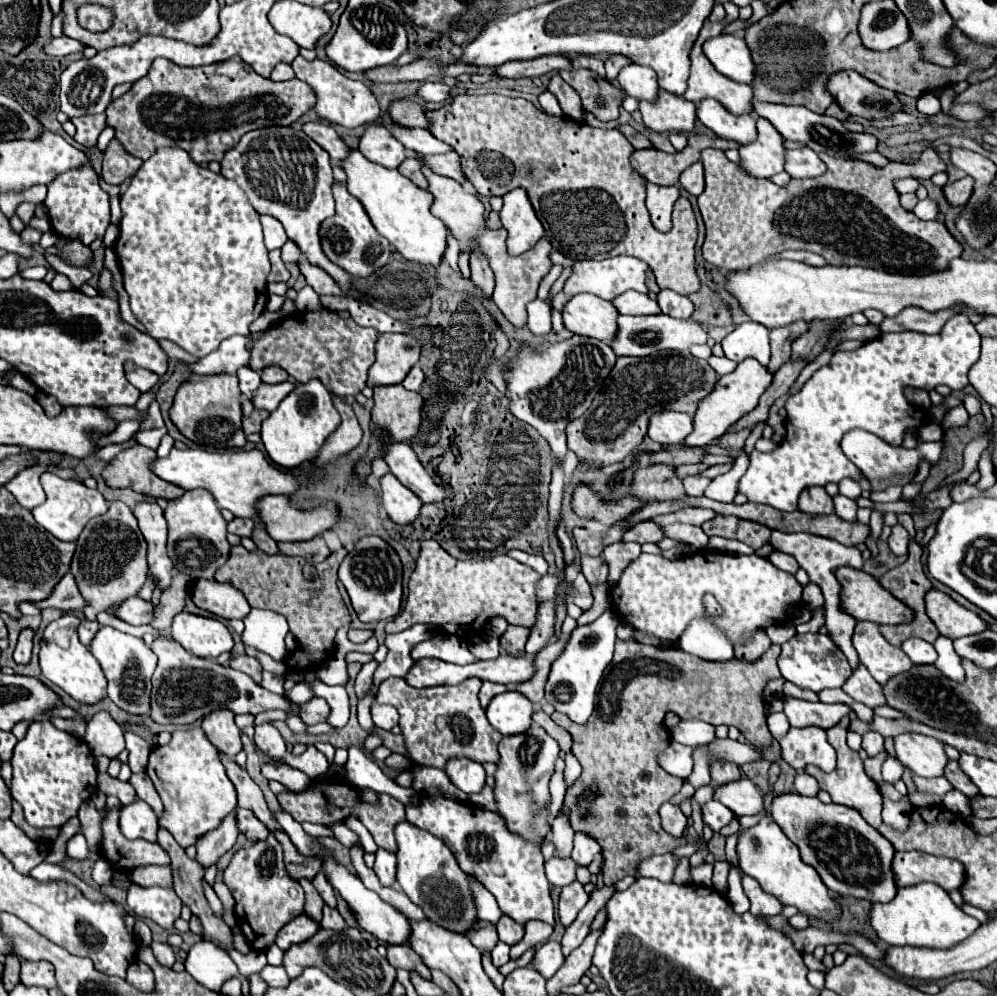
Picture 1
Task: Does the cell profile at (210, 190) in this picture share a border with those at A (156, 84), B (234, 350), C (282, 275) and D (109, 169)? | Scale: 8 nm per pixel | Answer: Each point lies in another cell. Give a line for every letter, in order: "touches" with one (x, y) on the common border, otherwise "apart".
A: touches (175, 147)
B: touches (222, 341)
C: touches (270, 266)
D: touches (137, 170)

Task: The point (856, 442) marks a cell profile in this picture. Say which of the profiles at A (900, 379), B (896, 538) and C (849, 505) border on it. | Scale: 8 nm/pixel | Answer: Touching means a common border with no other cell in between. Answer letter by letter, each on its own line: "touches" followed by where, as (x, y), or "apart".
A: touches (867, 431)
B: apart
C: apart

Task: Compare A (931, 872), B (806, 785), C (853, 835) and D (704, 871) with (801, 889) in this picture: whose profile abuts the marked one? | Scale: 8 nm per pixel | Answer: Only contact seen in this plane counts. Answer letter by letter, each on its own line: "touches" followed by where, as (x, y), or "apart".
A: apart
B: apart
C: touches (800, 855)
D: apart

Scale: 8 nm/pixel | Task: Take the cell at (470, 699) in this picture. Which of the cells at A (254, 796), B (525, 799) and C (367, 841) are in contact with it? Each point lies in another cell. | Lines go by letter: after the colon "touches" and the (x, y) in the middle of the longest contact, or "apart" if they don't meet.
A: apart
B: touches (497, 750)
C: apart

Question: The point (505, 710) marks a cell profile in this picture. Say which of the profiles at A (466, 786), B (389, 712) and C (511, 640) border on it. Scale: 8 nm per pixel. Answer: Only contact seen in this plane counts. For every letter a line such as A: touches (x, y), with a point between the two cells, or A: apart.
A: apart
B: apart
C: apart

